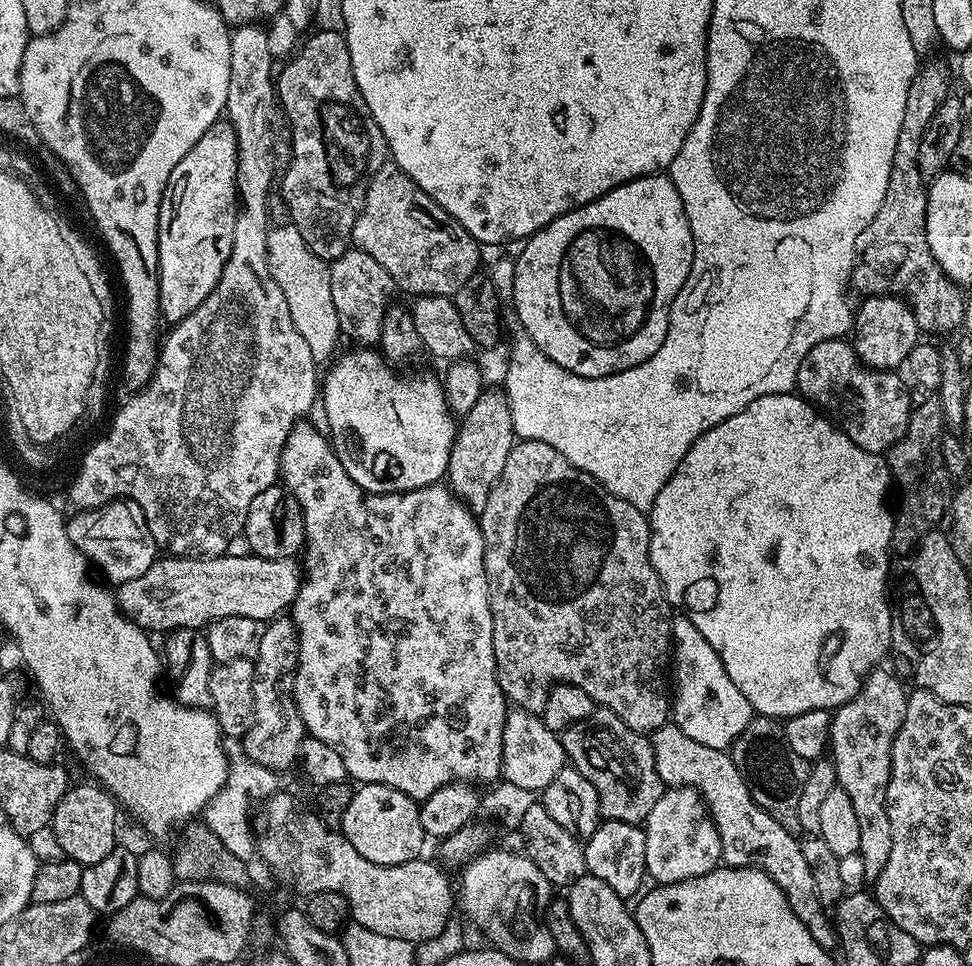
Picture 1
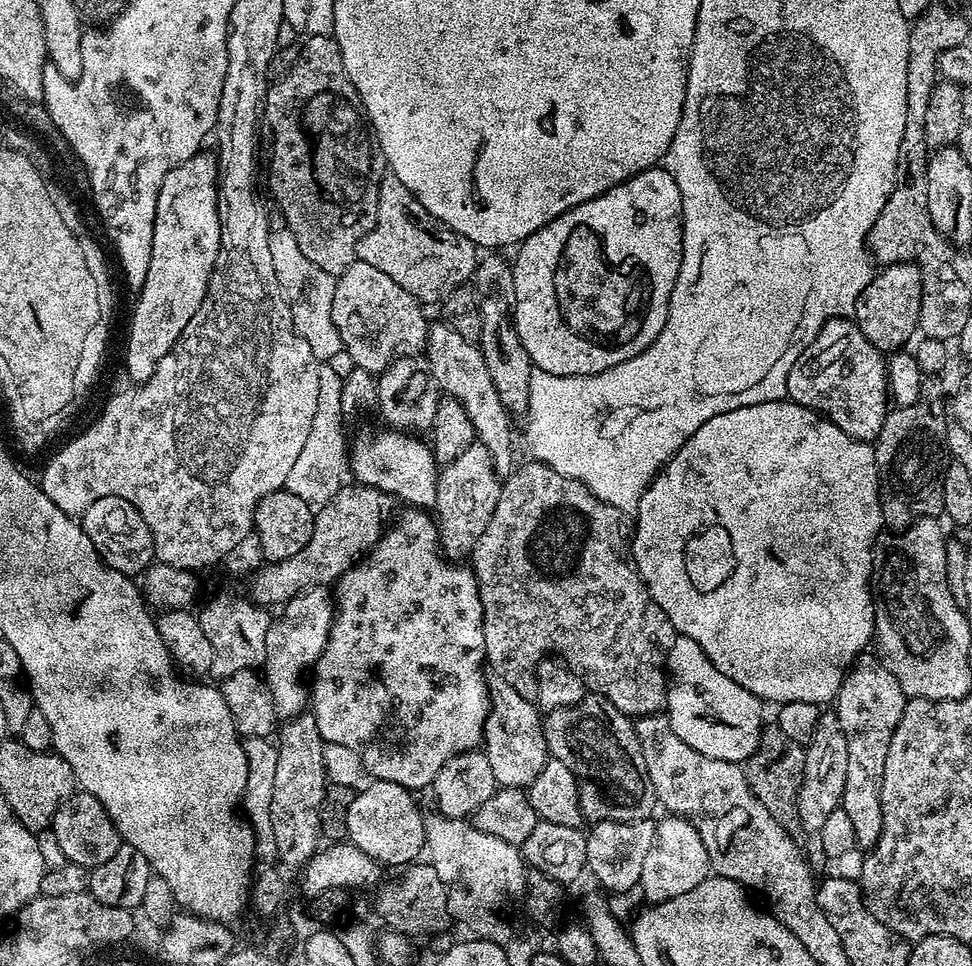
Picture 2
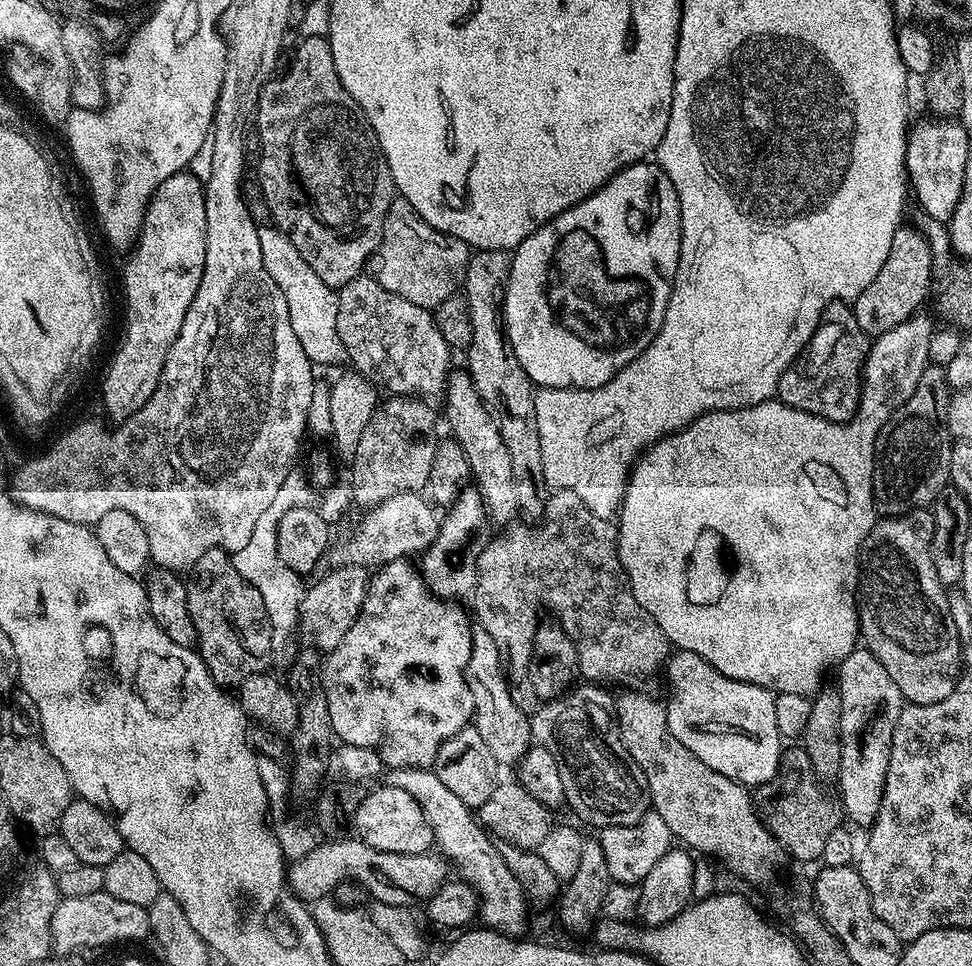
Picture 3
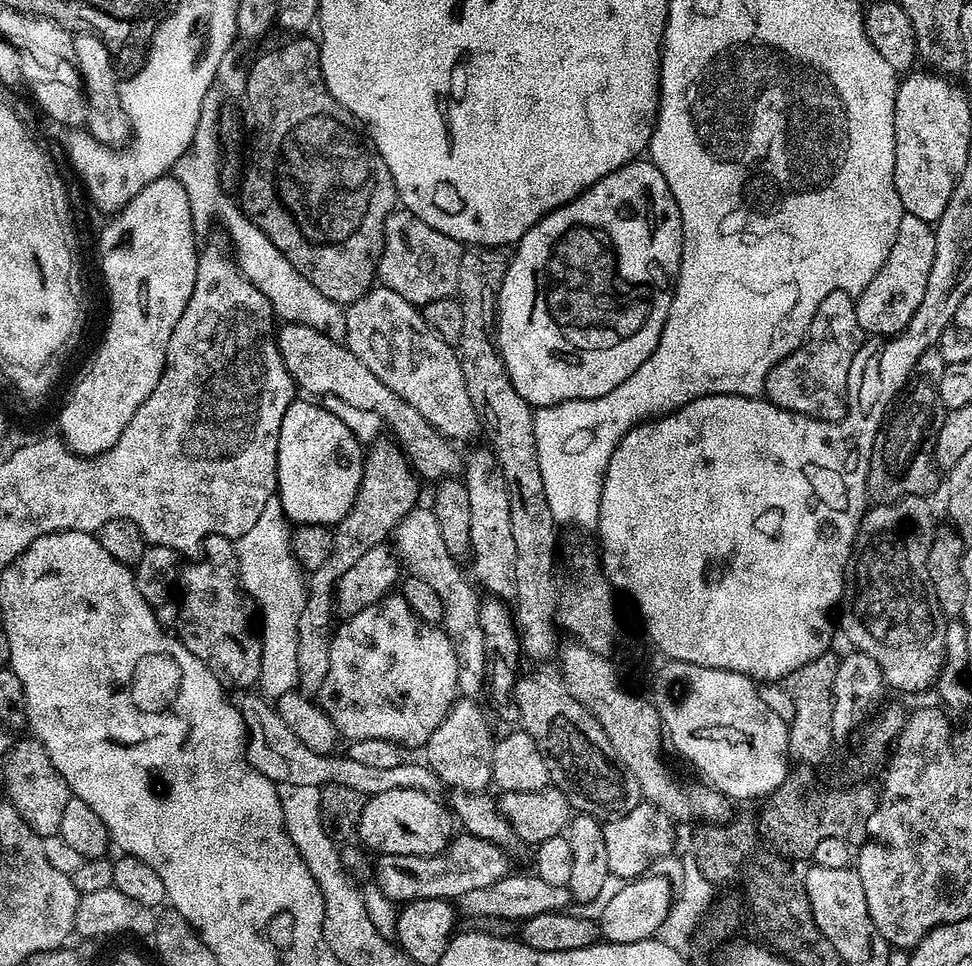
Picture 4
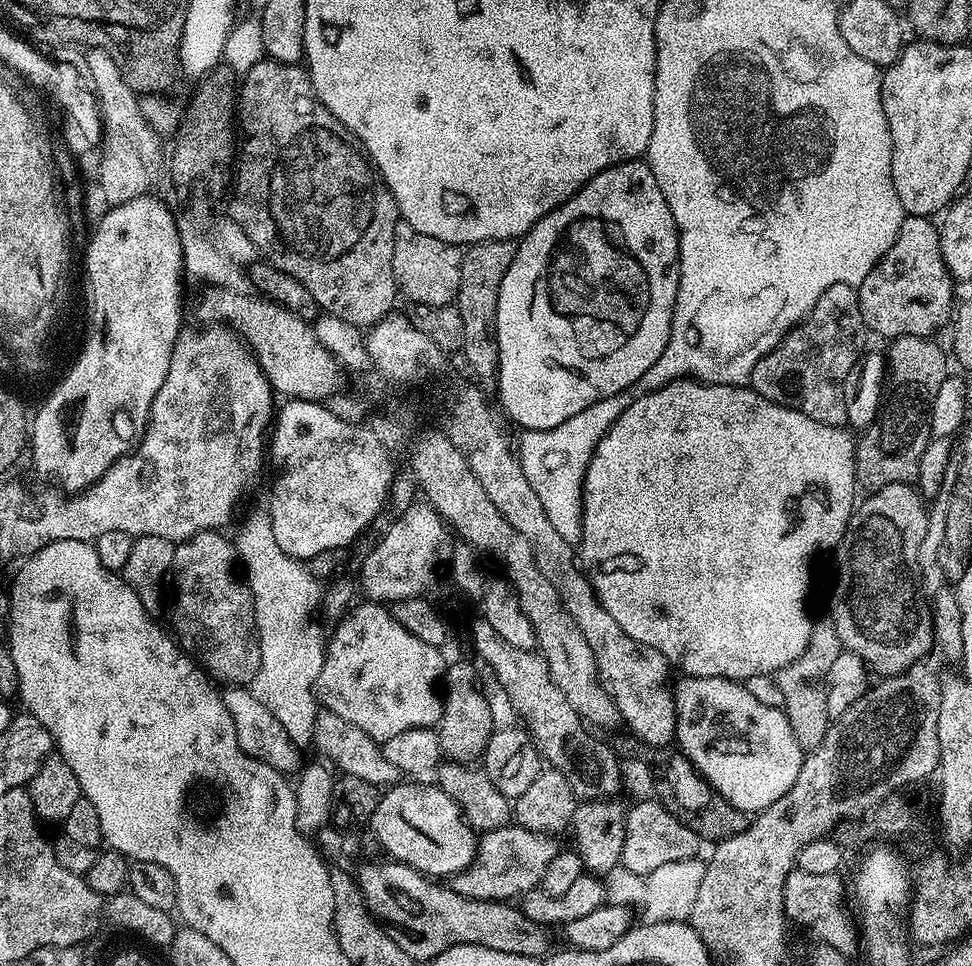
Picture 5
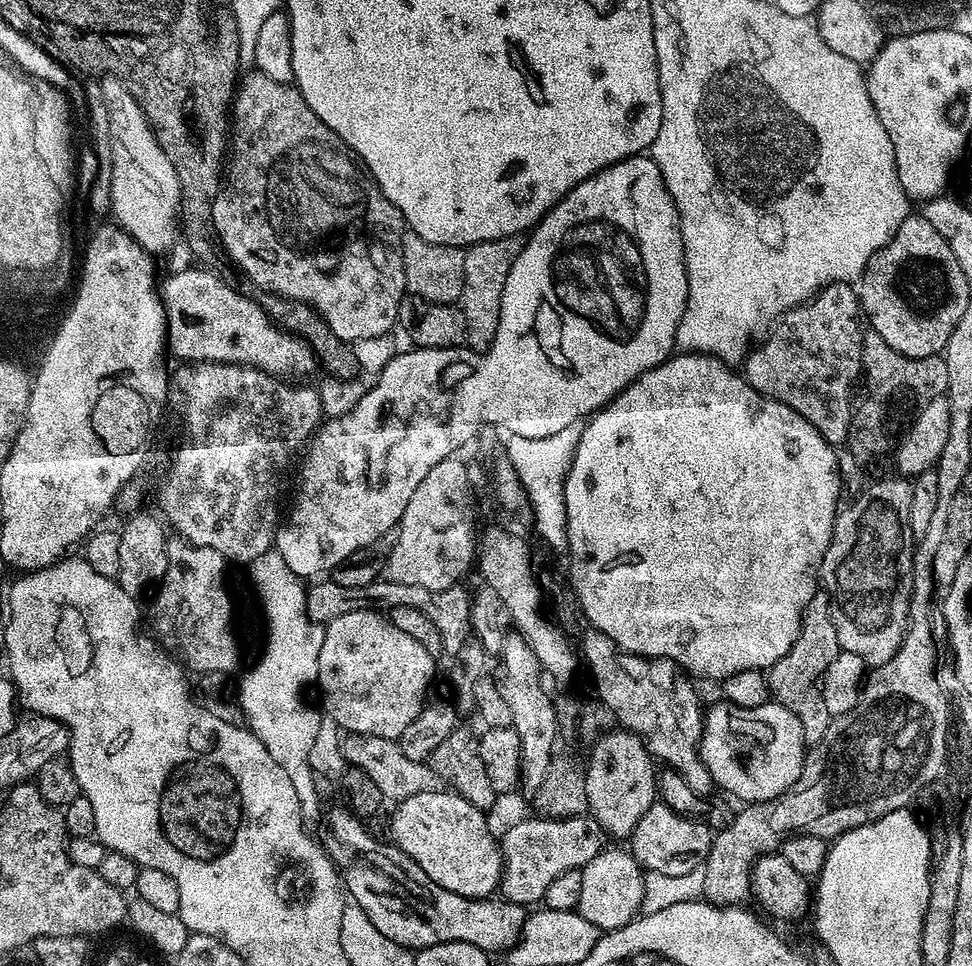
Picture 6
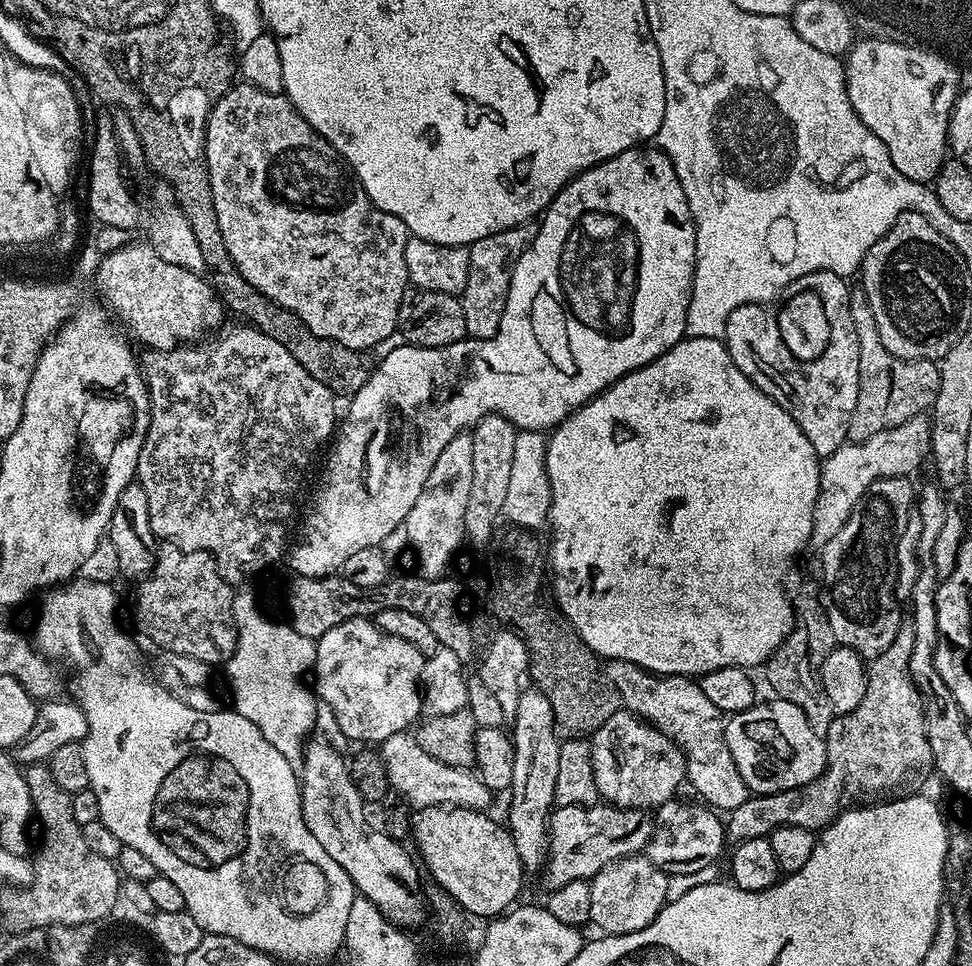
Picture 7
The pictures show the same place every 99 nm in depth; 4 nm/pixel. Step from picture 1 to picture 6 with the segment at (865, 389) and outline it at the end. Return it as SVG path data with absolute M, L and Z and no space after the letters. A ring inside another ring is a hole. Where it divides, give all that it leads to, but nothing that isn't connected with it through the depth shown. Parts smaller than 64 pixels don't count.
M841 282L838 284L828 284L825 288L821 288L811 300L798 305L797 308L790 309L788 312L785 312L783 316L779 317L778 323L767 333L767 336L769 335L768 341L766 341L761 348L753 347L751 351L747 353L746 359L742 364L742 375L750 386L754 386L758 389L762 395L768 396L772 400L782 402L786 406L790 406L798 414L802 414L802 418L809 420L814 426L814 430L818 430L818 434L822 434L822 438L826 438L826 442L833 446L843 445L845 441L847 441L850 422L852 421L852 413L854 411L854 400L852 404L852 387L856 384L856 376L858 380L862 372L860 355L864 349L862 327L860 328L861 316L862 309L858 299L858 292L851 283Z

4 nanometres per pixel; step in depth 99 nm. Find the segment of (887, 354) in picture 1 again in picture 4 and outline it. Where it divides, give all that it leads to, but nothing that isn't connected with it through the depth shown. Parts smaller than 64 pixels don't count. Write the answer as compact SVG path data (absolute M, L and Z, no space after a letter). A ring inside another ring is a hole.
M904 215L898 222L898 234L894 234L894 246L886 254L886 262L870 278L870 282L855 297L856 313L862 330L872 338L897 336L914 318L914 310L922 306L922 294L926 294L926 282L930 278L930 266L934 266L936 230L922 218Z

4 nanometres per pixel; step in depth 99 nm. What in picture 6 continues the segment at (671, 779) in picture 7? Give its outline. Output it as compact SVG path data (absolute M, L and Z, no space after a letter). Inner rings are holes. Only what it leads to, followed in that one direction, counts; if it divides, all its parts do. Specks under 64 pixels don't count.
M615 728L601 736L591 745L590 756L584 766L586 778L586 794L589 815L596 826L608 837L627 839L631 837L634 826L638 826L638 818L650 810L650 806L657 803L656 777L658 764L644 741L627 729Z

